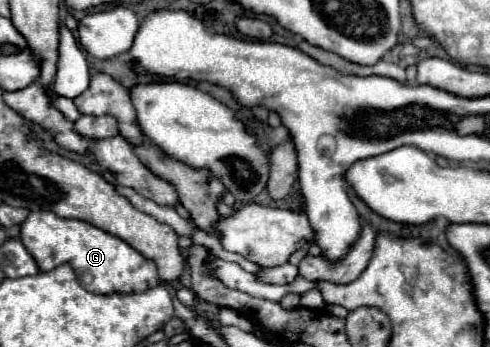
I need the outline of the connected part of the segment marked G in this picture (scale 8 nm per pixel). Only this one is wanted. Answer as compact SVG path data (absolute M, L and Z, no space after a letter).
M48 210L30 212L28 218L20 224L20 240L24 248L34 256L42 272L50 272L62 264L70 264L80 284L94 294L144 292L160 284L158 270L152 260L144 258L124 240L82 220L58 218L54 212Z

